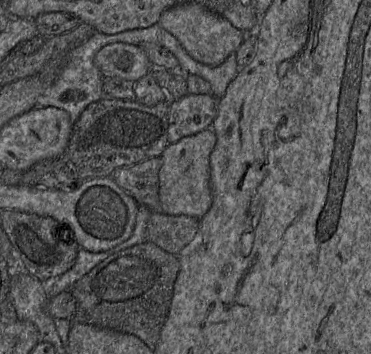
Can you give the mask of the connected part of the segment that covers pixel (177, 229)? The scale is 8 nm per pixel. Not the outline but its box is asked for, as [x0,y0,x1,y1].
[147,212,200,255]

